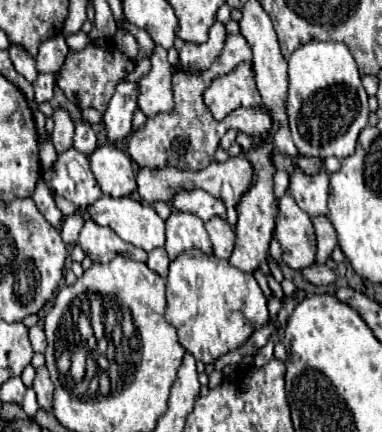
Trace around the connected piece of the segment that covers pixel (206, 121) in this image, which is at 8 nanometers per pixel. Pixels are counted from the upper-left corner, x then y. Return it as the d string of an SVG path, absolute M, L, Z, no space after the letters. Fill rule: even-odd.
M228 34L224 48L220 52L220 56L214 60L214 64L198 74L186 74L186 72L176 72L172 76L172 88L174 88L174 112L172 114L156 114L154 118L148 118L148 122L144 124L144 128L140 128L138 132L132 132L130 142L128 142L128 152L130 158L140 166L140 168L162 168L162 166L174 166L174 168L182 168L182 170L200 170L204 166L208 166L214 160L214 152L218 148L220 138L230 130L242 130L250 136L254 134L264 134L270 128L270 116L262 110L246 110L240 108L240 112L232 112L232 116L226 116L222 122L212 120L212 114L208 112L202 94L208 88L210 80L214 80L216 76L228 74L232 72L240 62L250 62L250 52L248 52L248 44L244 40L244 36L240 34ZM200 152L204 156L196 158L194 154Z

